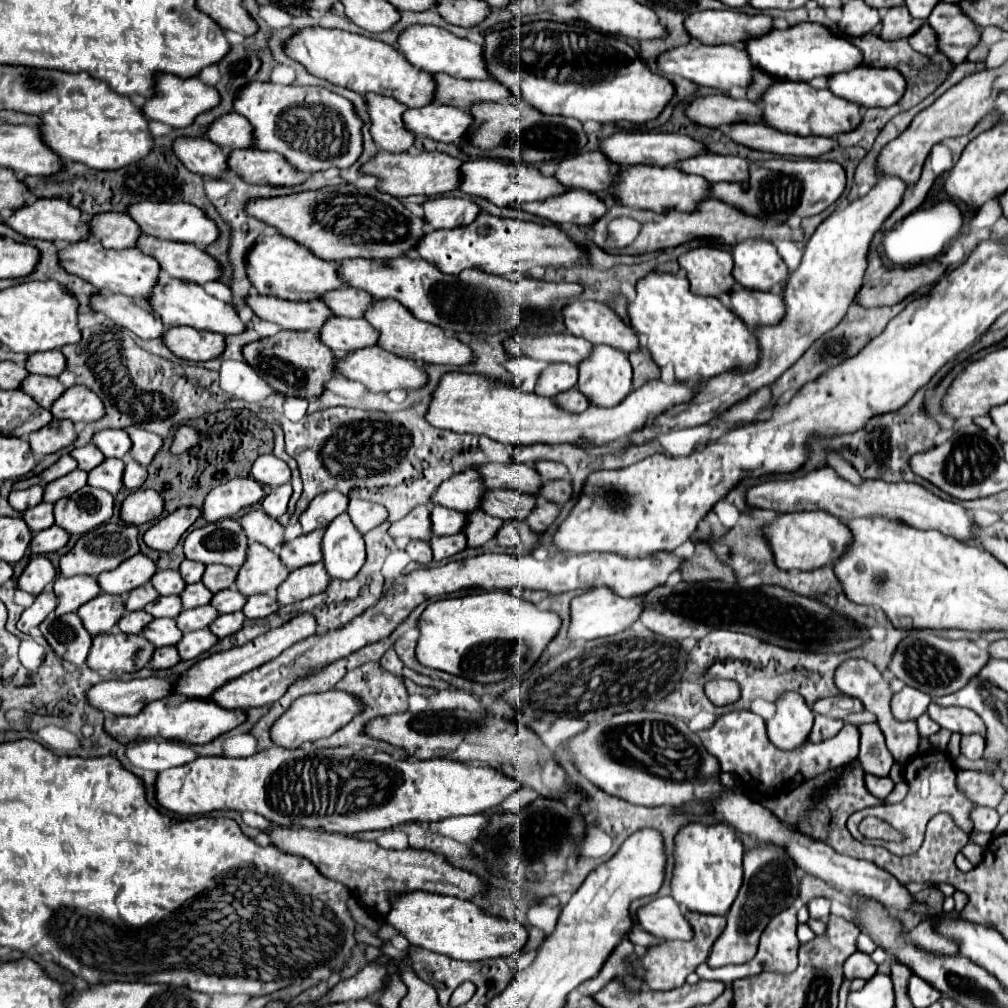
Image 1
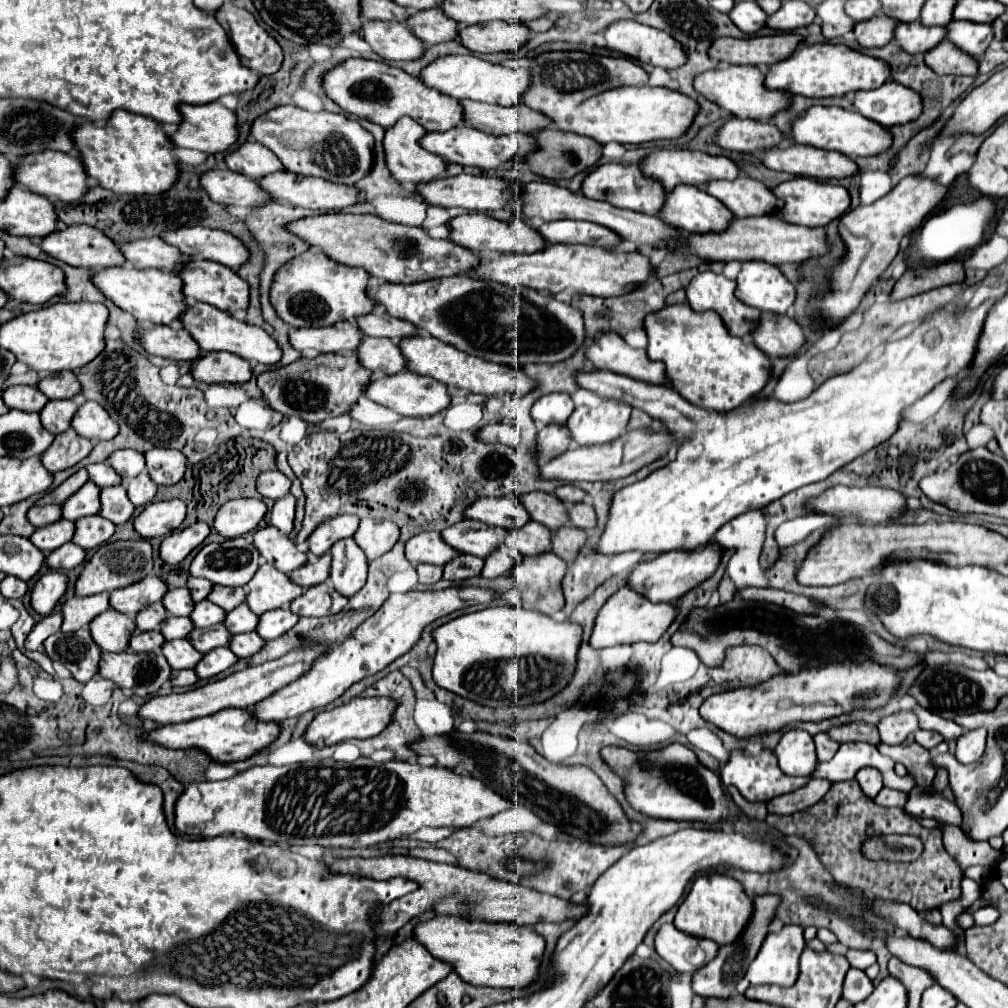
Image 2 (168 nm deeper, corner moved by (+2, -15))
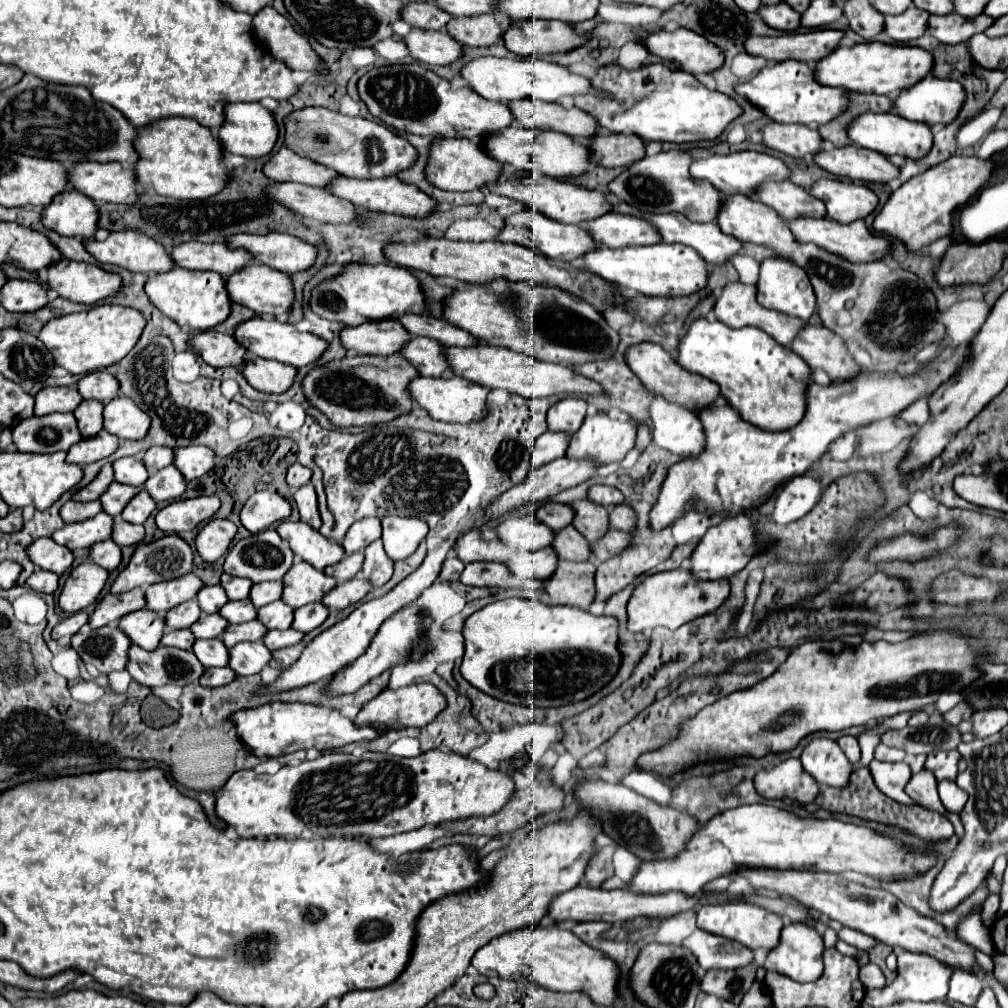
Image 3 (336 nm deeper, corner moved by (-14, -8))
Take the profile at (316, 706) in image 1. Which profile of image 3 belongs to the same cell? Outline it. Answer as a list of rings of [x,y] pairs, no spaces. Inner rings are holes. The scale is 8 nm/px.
[[[410,684],[404,688],[386,688],[372,702],[364,704],[364,708],[354,718],[356,726],[374,726],[378,732],[386,732],[392,728],[406,726],[424,726],[436,718],[436,714],[444,708],[444,696],[432,684]]]

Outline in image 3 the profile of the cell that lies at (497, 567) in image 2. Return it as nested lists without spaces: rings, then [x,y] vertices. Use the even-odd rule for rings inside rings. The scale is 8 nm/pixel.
[[[542,548],[538,552],[532,552],[526,556],[526,560],[510,560],[506,566],[516,578],[528,578],[538,576],[540,580],[548,580],[552,572],[556,570],[556,552],[552,548]]]

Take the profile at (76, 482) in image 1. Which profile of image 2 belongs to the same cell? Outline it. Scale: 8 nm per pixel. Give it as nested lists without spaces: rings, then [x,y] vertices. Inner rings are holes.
[[[88,481],[76,495],[72,495],[72,499],[68,499],[68,503],[64,503],[62,511],[64,511],[64,519],[72,519],[72,521],[80,517],[88,517],[88,515],[98,515],[100,513],[100,487]]]

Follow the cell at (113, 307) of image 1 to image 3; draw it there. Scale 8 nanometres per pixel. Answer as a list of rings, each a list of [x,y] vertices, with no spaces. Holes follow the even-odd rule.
[[[204,330],[190,336],[188,344],[202,356],[210,366],[240,366],[244,362],[244,346],[240,346],[234,336],[222,334],[218,330]]]

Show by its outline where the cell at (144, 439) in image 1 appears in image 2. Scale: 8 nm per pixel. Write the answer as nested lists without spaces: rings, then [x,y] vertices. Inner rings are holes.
[[[152,449],[146,453],[150,479],[158,485],[174,485],[184,477],[186,457],[178,449]]]

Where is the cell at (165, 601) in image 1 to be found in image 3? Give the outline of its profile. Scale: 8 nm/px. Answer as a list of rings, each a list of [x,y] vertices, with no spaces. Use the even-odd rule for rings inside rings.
[[[202,614],[202,618],[196,620],[190,630],[196,638],[218,638],[224,632],[226,624],[228,622],[220,614]]]

